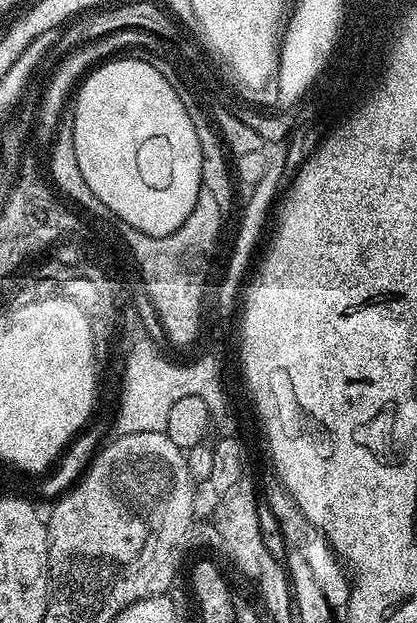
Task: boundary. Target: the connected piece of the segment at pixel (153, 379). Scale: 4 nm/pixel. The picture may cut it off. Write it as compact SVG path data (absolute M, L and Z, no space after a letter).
M158 346L148 355L141 350L125 355L127 364L123 367L123 388L119 391L119 412L115 415L116 432L119 435L129 433L166 432L169 421L169 409L181 397L201 397L213 409L220 409L224 404L223 395L219 395L219 387L215 374L215 366L205 364L187 370L179 361L170 363Z

